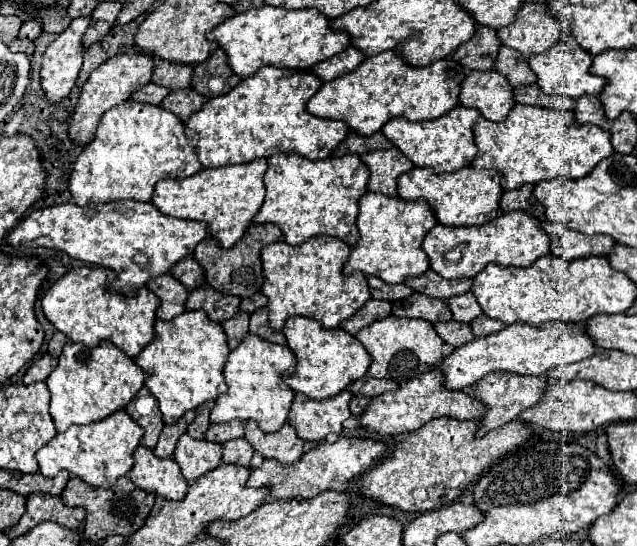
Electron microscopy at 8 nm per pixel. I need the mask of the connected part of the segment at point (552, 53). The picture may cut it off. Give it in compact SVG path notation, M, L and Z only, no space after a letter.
M560 41L546 53L530 57L530 69L538 75L538 85L546 95L568 95L578 99L582 95L598 95L606 87L606 79L590 73L592 55L574 41Z

